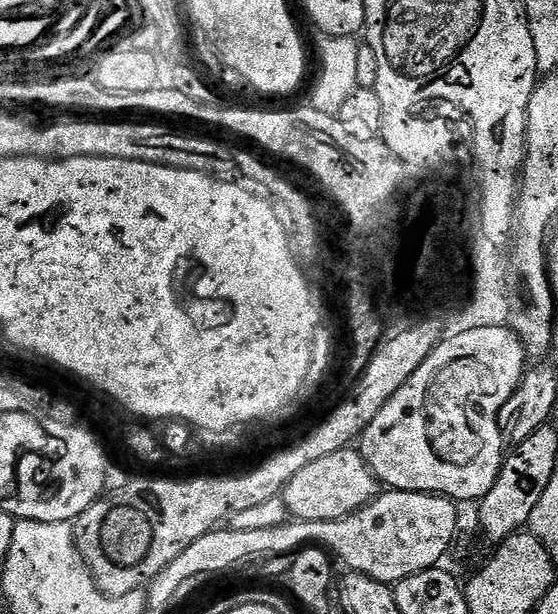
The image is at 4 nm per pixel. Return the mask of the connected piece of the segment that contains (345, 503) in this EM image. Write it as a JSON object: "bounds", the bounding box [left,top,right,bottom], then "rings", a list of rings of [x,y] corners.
{"bounds":[283,446,379,520],"rings":[[[350,446],[331,454],[320,462],[311,462],[304,470],[299,470],[295,478],[285,487],[283,499],[289,507],[290,517],[299,520],[342,520],[352,512],[360,512],[373,503],[379,495],[377,475],[369,469],[356,447]]]}

